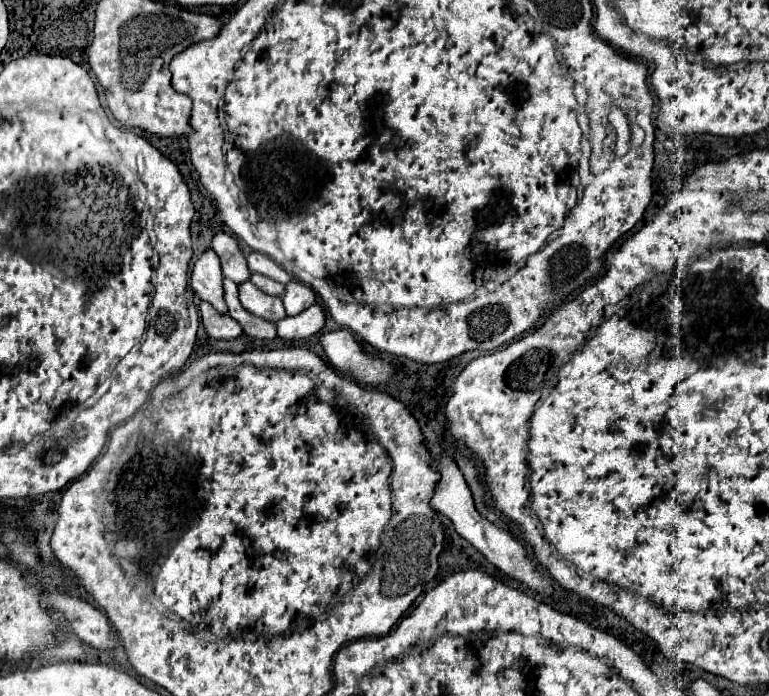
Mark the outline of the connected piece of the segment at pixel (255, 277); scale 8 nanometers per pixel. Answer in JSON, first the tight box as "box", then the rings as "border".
{"box":[250,273,286,295],"border":[[[252,273],[250,281],[252,281],[258,289],[262,289],[264,293],[268,293],[268,295],[284,295],[284,287],[286,287],[286,285],[282,285],[282,283],[278,283],[278,281],[274,281],[274,279],[266,277],[266,275]]]}

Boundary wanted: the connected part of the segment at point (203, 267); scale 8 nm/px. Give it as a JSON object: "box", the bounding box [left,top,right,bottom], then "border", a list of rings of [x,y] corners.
{"box":[190,249,228,313],"border":[[[212,249],[204,251],[198,257],[198,261],[194,263],[194,267],[192,267],[192,281],[190,281],[190,285],[192,285],[194,293],[202,301],[212,303],[220,313],[226,313],[228,307],[226,307],[226,301],[224,301],[222,281],[224,281],[224,275],[220,271],[218,255]]]}

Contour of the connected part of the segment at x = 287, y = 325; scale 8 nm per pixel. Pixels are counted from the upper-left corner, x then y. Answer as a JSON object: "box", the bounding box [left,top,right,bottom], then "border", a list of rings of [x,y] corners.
{"box":[276,305,326,339],"border":[[[320,305],[308,307],[304,313],[298,313],[294,317],[284,317],[276,323],[278,337],[282,339],[304,339],[314,333],[318,333],[324,327],[326,315]]]}

